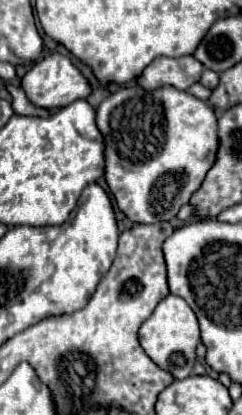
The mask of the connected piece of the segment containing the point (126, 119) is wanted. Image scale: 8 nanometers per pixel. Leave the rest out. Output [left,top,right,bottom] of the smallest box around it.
[97,87,217,223]

